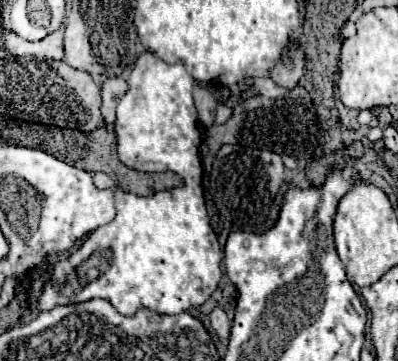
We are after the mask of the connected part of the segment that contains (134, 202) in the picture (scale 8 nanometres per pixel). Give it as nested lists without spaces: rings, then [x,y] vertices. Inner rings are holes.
[[[144,51],[132,67],[128,85],[130,85],[128,93],[118,103],[116,123],[130,123],[130,119],[134,119],[134,123],[116,125],[118,159],[136,171],[174,171],[184,177],[184,187],[166,193],[154,193],[150,197],[138,197],[120,191],[118,185],[112,179],[108,179],[106,174],[94,173],[93,182],[98,189],[114,191],[116,217],[108,225],[90,233],[78,249],[72,249],[68,257],[54,263],[52,275],[44,283],[42,293],[38,297],[38,311],[50,311],[58,305],[104,299],[112,303],[116,311],[126,317],[136,315],[140,309],[150,309],[156,315],[180,315],[206,303],[210,295],[216,291],[218,281],[222,277],[220,247],[210,227],[210,219],[202,195],[202,165],[198,157],[202,127],[196,121],[196,109],[192,101],[194,79],[186,73],[182,63],[168,65],[164,61],[158,61],[152,53]],[[136,119],[156,119],[156,123],[152,125],[136,123]]]

